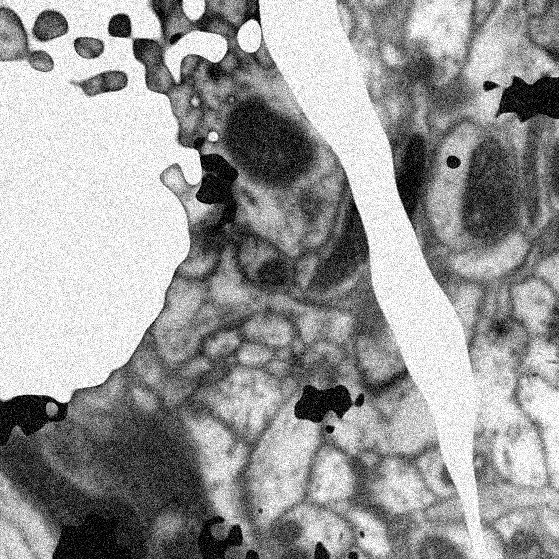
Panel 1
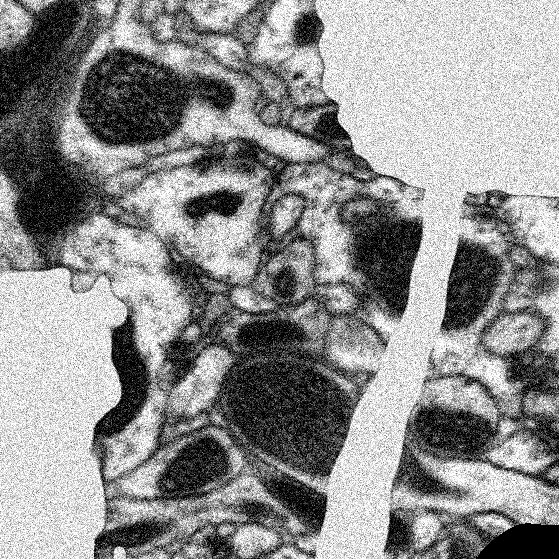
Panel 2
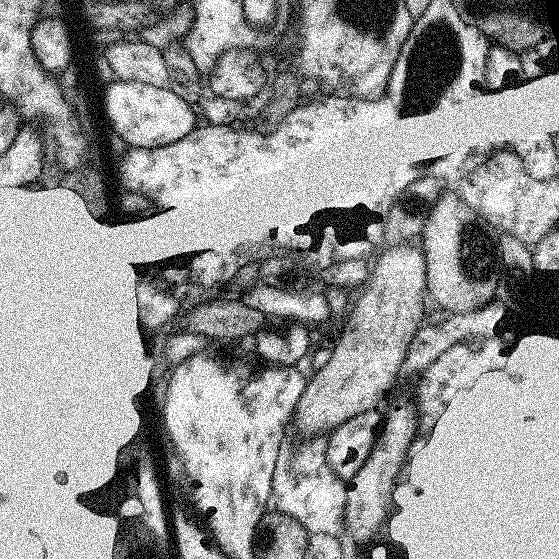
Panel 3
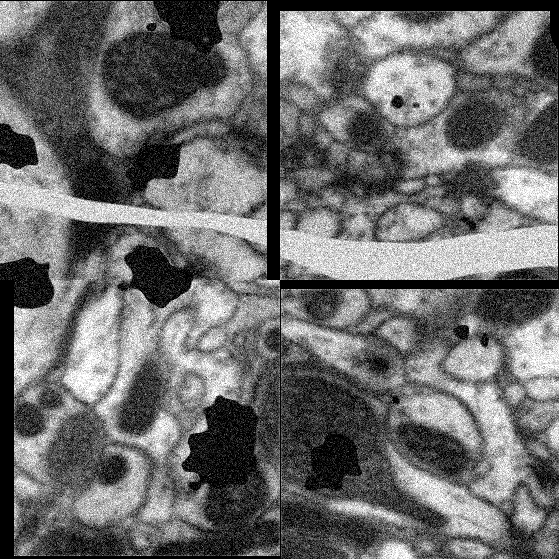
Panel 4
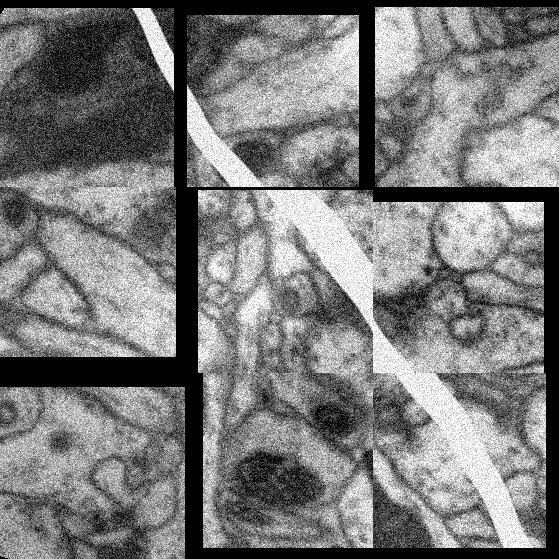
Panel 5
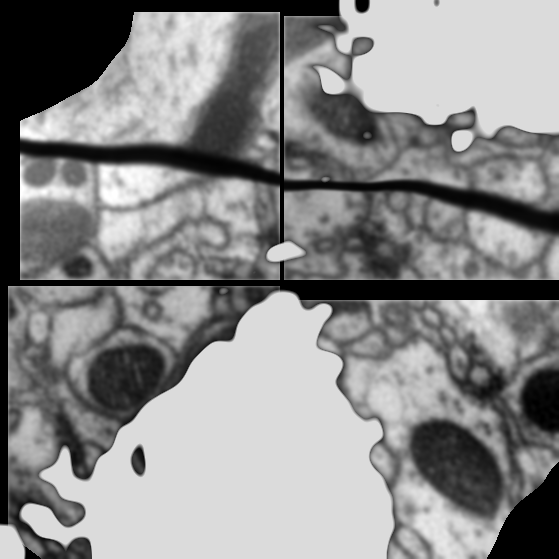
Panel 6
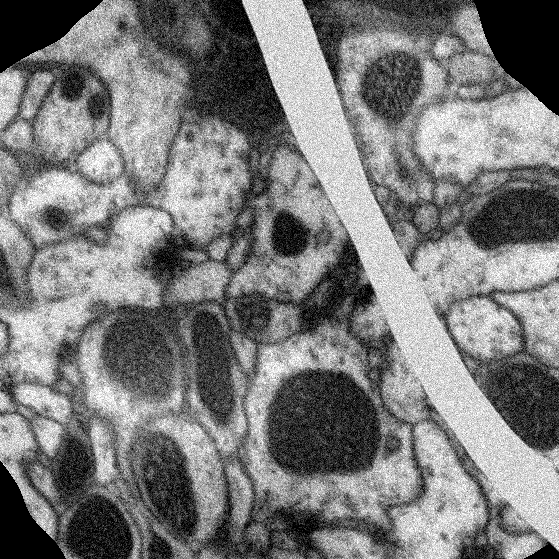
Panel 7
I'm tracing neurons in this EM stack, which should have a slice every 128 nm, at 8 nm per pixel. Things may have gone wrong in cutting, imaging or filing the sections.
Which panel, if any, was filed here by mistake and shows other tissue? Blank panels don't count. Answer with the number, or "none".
none

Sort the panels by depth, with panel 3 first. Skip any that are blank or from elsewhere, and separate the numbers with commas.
3, 5, 1, 7, 2, 4, 6

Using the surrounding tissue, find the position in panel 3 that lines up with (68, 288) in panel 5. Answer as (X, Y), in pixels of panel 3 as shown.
(328, 449)

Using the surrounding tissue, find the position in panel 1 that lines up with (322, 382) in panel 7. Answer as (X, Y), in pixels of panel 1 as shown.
(250, 175)

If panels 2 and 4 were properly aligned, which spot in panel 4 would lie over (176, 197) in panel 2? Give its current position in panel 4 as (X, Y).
(183, 186)

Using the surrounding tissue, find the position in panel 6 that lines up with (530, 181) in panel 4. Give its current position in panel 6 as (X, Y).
(515, 422)

